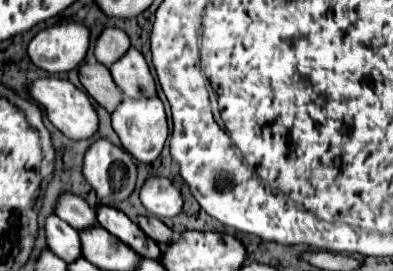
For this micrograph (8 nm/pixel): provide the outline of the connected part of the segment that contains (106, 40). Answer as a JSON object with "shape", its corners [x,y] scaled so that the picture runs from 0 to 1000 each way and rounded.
{"shape":[[[267,103],[257,118],[257,133],[247,140],[242,155],[242,177],[237,177],[237,199],[242,214],[267,236],[267,244],[282,244],[288,229],[298,229],[323,185],[328,185],[328,133],[303,111],[303,103]]]}

